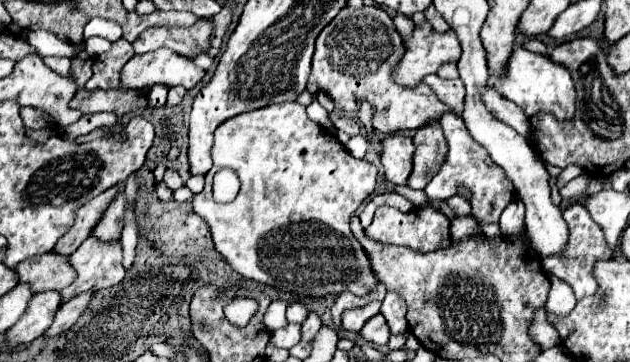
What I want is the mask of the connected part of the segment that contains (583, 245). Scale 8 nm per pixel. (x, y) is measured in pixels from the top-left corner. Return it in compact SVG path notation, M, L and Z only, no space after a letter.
M579 203L571 205L571 207L563 211L563 217L568 224L570 232L566 248L562 255L553 255L552 260L541 260L541 265L545 271L551 272L569 283L576 299L579 300L595 293L595 281L589 279L589 271L595 265L595 261L609 259L613 255L613 251L605 243L601 227L591 217L587 217L587 211L583 209L583 205Z

